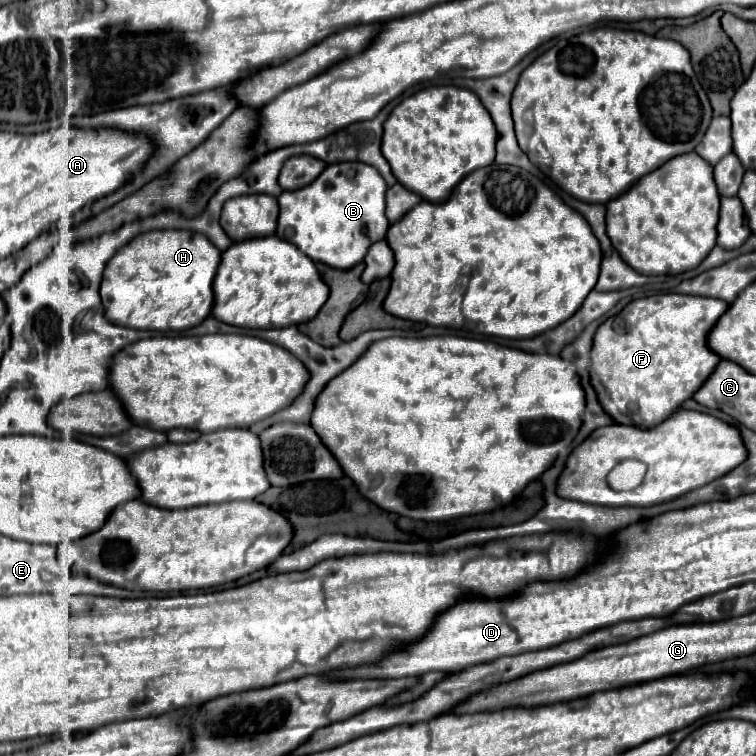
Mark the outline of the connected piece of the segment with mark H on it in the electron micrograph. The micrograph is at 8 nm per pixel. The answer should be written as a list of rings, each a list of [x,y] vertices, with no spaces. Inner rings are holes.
[[[148,231],[124,245],[106,265],[100,295],[106,319],[114,325],[150,331],[186,331],[212,315],[212,281],[220,251],[202,235],[190,231]]]

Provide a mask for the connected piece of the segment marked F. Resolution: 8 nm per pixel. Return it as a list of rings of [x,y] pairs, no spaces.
[[[666,293],[630,301],[618,315],[606,319],[596,331],[590,365],[592,385],[606,413],[610,413],[616,423],[636,425],[642,429],[652,429],[668,419],[668,415],[672,415],[702,387],[704,379],[708,379],[716,369],[716,363],[720,363],[720,357],[708,347],[706,339],[726,311],[728,303],[720,299]]]

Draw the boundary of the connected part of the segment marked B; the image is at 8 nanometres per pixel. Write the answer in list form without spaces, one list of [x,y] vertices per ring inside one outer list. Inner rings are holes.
[[[334,163],[328,165],[316,181],[296,191],[284,191],[278,197],[280,219],[276,235],[296,245],[312,261],[326,263],[336,269],[350,269],[360,263],[368,247],[388,233],[386,209],[386,181],[366,163]],[[354,169],[356,177],[348,179],[346,173]]]

